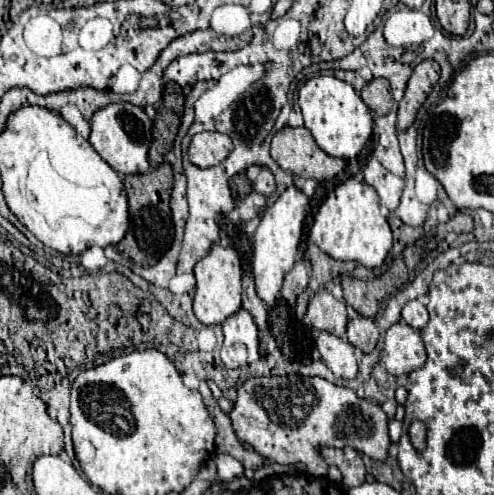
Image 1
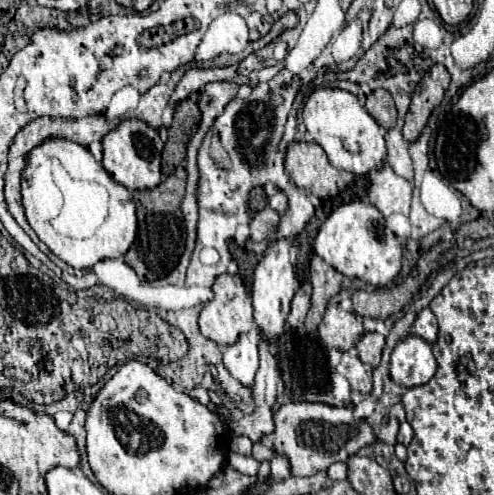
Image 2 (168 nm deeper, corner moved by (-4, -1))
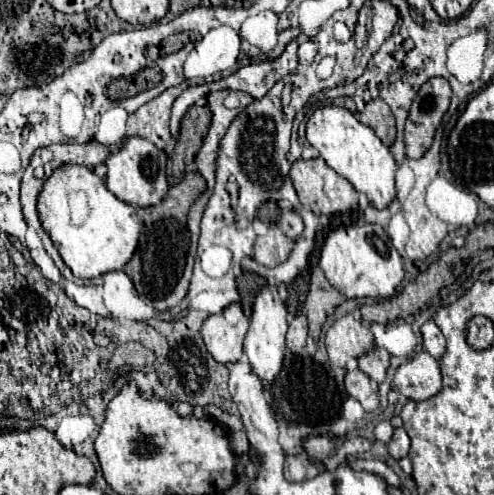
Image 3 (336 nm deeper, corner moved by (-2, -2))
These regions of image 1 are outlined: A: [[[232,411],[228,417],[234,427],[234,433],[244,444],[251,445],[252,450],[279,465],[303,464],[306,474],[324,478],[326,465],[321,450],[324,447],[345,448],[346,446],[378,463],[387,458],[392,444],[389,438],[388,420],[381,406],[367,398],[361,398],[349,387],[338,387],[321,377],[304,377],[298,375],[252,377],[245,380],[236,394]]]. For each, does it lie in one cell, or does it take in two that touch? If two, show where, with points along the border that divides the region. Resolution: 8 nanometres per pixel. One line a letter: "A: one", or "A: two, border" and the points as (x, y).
A: one

